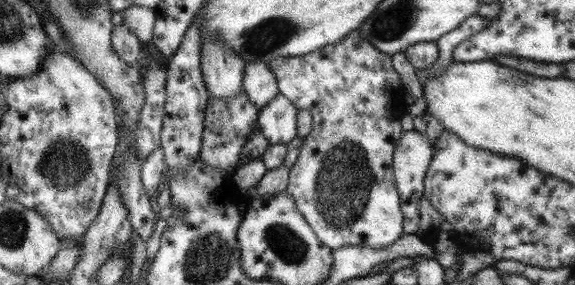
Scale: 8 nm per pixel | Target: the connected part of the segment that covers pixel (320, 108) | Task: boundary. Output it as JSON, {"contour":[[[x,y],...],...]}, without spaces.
{"contour":[[[358,30],[347,33],[340,41],[311,51],[310,53],[298,57],[278,57],[267,63],[271,74],[275,77],[277,90],[283,95],[296,109],[306,109],[311,115],[311,130],[300,140],[298,154],[295,163],[288,168],[288,181],[286,194],[292,198],[294,208],[304,218],[315,233],[320,244],[328,247],[331,251],[344,247],[366,247],[366,249],[388,249],[398,237],[402,235],[402,221],[404,217],[400,212],[400,197],[394,179],[392,178],[391,155],[393,154],[397,141],[401,138],[403,130],[400,128],[400,118],[406,114],[406,101],[404,100],[405,91],[400,84],[401,78],[394,72],[390,65],[390,55],[380,53],[372,44],[365,40]]]}

